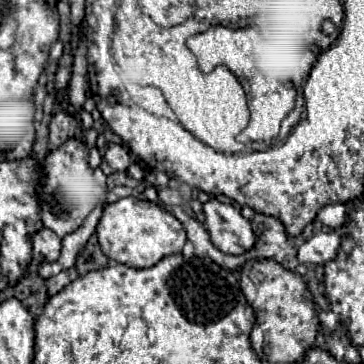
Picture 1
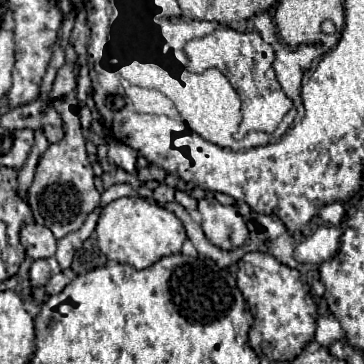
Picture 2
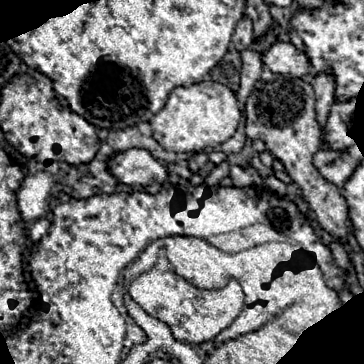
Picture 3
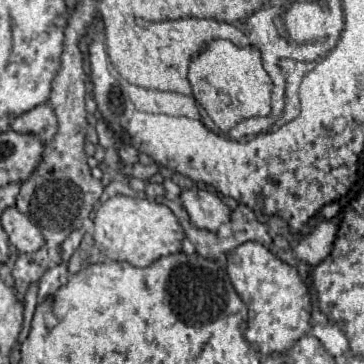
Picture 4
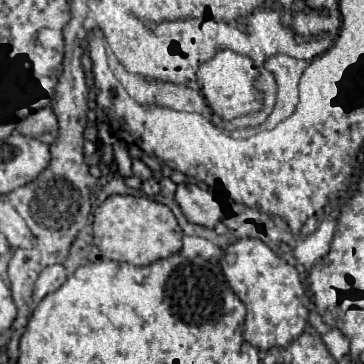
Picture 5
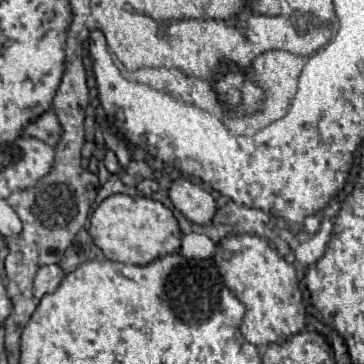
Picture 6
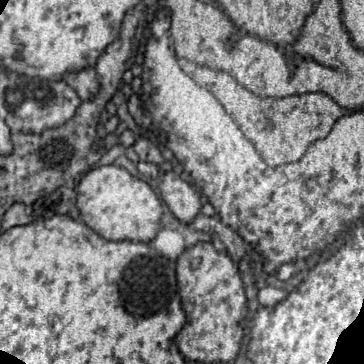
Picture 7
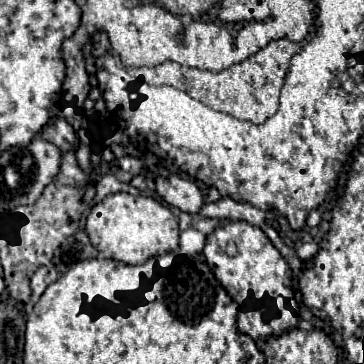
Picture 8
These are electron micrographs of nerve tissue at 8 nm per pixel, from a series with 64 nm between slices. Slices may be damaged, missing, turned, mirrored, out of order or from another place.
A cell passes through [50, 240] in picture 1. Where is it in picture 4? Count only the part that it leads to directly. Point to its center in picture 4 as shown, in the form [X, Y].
[24, 235]

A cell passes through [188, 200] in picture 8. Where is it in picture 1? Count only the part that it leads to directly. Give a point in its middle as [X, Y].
[229, 230]

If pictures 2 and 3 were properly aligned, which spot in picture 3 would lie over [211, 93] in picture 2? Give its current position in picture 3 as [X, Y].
[201, 274]

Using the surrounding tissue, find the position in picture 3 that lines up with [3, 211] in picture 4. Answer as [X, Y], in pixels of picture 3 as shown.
[323, 68]

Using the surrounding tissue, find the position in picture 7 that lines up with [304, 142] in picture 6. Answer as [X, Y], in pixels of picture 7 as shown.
[310, 194]

